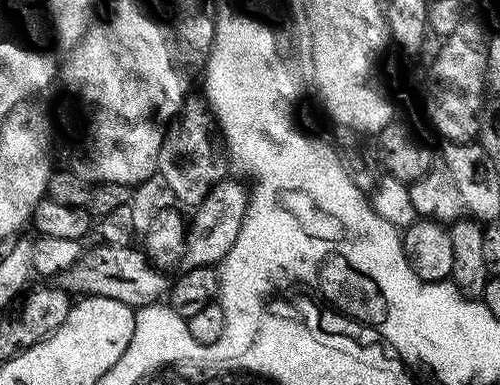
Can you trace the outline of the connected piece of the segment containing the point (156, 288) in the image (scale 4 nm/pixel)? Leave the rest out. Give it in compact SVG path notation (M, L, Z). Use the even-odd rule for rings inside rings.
M105 242L99 246L89 251L87 248L73 267L60 272L59 286L76 297L110 297L110 301L122 301L122 305L133 309L151 307L165 298L170 286L169 280L164 280L165 272L139 246L119 247Z

